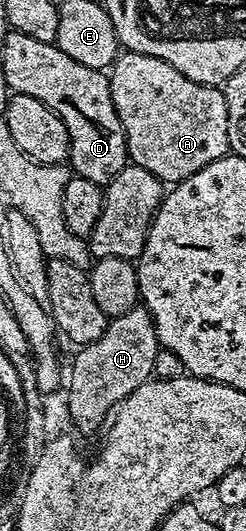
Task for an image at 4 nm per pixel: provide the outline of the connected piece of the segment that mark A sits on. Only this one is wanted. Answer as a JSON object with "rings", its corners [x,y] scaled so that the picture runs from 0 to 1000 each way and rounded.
{"rings":[[[504,94],[443,128],[451,181],[492,220],[528,305],[707,348],[785,333],[931,284],[923,181],[886,162],[805,156],[638,107]]]}

